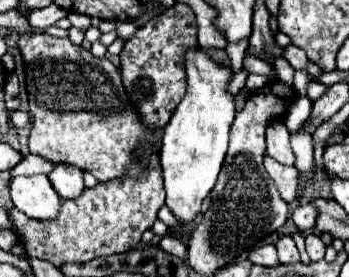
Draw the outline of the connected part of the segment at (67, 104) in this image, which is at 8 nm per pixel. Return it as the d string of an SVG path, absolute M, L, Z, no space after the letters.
M23 34L21 40L17 42L23 60L25 60L25 68L27 68L27 92L29 92L29 114L33 116L33 124L31 124L31 134L29 134L29 150L33 154L39 154L43 158L49 158L55 164L71 164L77 166L85 172L91 172L99 182L109 182L113 178L123 178L123 176L141 176L143 170L147 170L147 164L143 164L137 156L135 156L135 148L139 144L145 142L145 136L149 134L149 128L143 124L141 114L135 110L135 106L131 104L123 82L121 82L121 72L115 64L111 64L107 58L95 58L89 50L83 50L81 46L75 46L69 38L55 38L49 34Z

